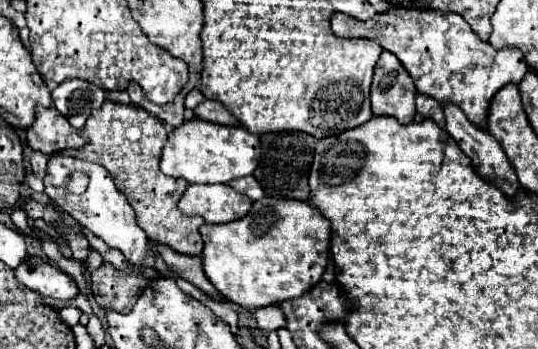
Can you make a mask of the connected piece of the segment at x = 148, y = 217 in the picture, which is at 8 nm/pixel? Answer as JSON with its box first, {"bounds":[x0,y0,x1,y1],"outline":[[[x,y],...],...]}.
{"bounds":[62,99,204,255],"outline":[[[106,99],[100,109],[92,111],[92,115],[86,121],[86,125],[82,127],[80,135],[88,143],[80,151],[68,149],[62,153],[74,155],[80,159],[88,159],[88,161],[94,161],[94,163],[106,167],[110,171],[118,191],[124,193],[128,203],[132,205],[132,209],[136,213],[136,221],[144,229],[144,233],[148,235],[150,241],[164,243],[184,255],[202,255],[204,243],[198,233],[198,227],[204,221],[200,217],[186,217],[178,211],[178,201],[180,201],[182,193],[186,191],[188,183],[184,183],[184,179],[174,179],[174,177],[162,175],[160,167],[158,167],[160,151],[168,137],[162,121],[152,117],[142,107],[136,109],[134,105],[112,103],[110,99]]]}

